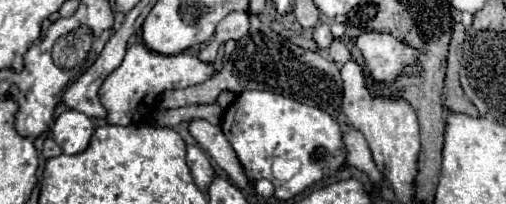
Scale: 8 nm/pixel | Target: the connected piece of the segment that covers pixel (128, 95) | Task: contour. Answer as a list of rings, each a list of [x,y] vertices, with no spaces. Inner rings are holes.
[[[134,44],[128,48],[124,62],[114,72],[110,72],[110,76],[102,82],[102,86],[98,90],[100,102],[108,110],[106,122],[120,124],[120,126],[144,122],[142,118],[152,114],[152,110],[154,110],[152,106],[154,106],[156,98],[162,94],[162,90],[188,88],[192,84],[206,82],[212,74],[214,74],[214,64],[202,62],[198,58],[198,54],[180,52],[174,56],[164,56],[164,54],[148,50],[144,44]],[[138,104],[140,104],[140,114],[138,114]]]

